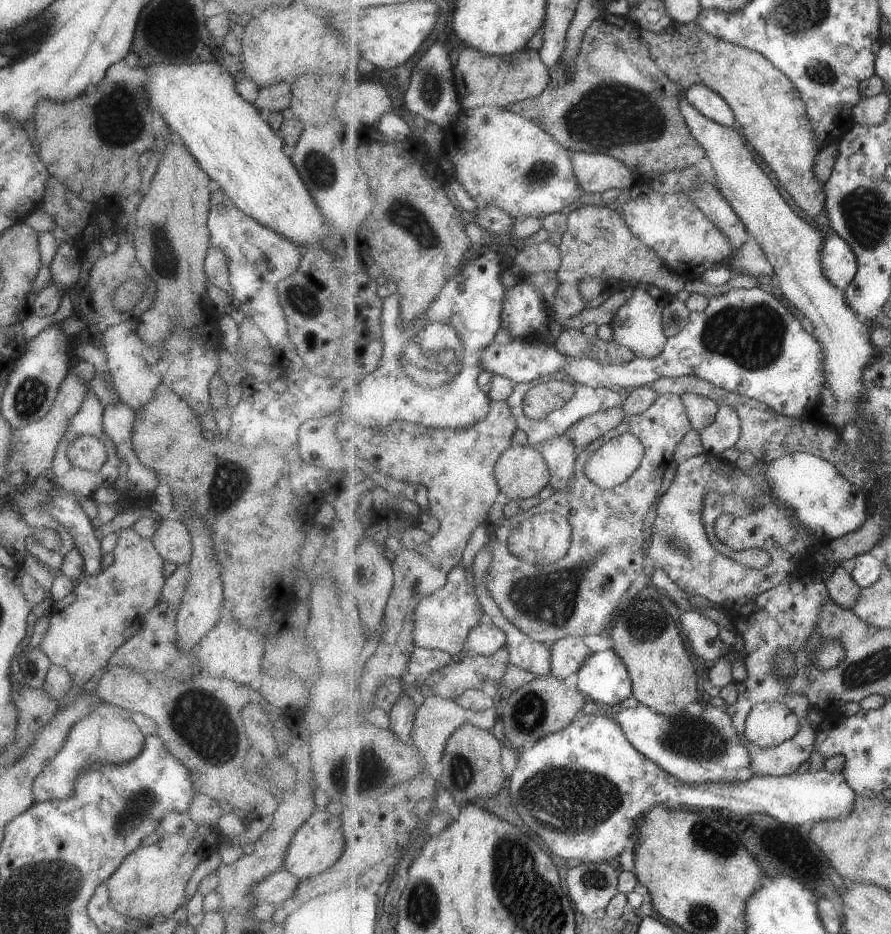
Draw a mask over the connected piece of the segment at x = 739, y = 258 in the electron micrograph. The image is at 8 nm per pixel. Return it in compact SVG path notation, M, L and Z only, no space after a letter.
M750 237L747 244L744 244L733 252L733 256L728 261L729 267L735 275L749 274L753 277L775 275L775 266L771 264L766 251L763 250L759 241Z

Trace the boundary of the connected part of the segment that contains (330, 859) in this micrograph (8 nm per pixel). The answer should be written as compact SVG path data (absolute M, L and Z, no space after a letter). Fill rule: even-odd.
M320 803L311 816L293 833L289 846L284 854L283 867L291 876L298 879L309 878L329 868L339 860L341 849L345 844L340 830L338 814L327 811Z

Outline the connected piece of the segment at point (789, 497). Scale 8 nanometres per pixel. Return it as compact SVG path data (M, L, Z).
M795 452L777 458L769 463L767 480L771 482L777 500L787 505L791 513L797 514L797 518L815 532L818 543L859 530L870 514L869 493L851 484L836 465L817 455Z

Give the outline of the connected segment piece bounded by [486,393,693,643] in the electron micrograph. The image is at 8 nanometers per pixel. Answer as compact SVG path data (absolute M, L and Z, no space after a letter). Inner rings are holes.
M663 393L643 414L626 416L617 428L599 436L577 453L575 474L567 490L557 490L536 507L504 517L488 542L492 561L487 568L491 578L486 584L491 598L499 604L507 620L533 640L553 643L568 636L599 635L612 627L627 589L639 581L643 566L648 562L643 520L663 486L662 471L674 460L675 449L691 430L692 422L682 396ZM625 433L636 434L643 441L643 458L639 468L623 484L603 489L589 480L587 462L605 442ZM546 512L562 514L571 521L574 541L567 556L545 566L529 564L513 556L509 550L513 530L525 520Z

